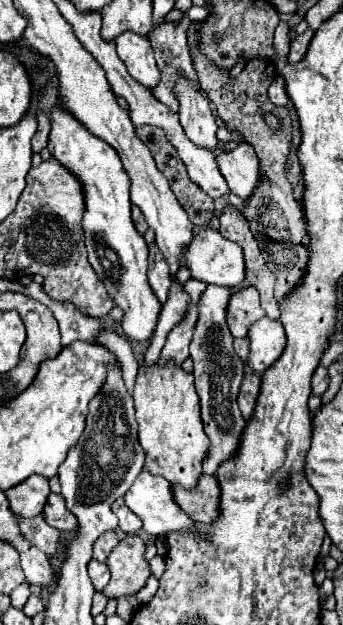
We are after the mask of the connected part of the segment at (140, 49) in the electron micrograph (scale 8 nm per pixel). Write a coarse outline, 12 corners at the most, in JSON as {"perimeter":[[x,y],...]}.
{"perimeter":[[125,31],[115,43],[129,75],[149,89],[159,81],[149,37]]}

